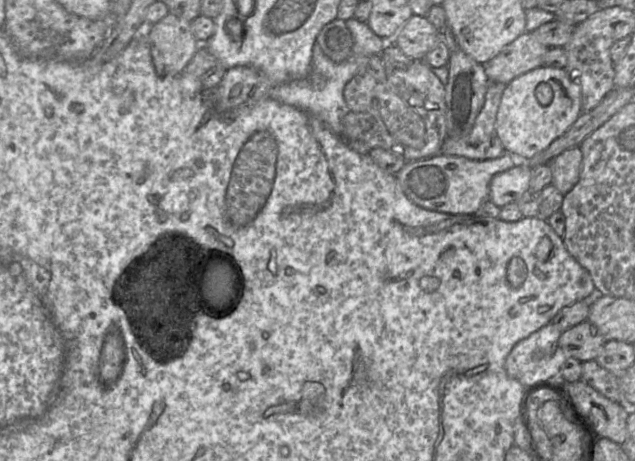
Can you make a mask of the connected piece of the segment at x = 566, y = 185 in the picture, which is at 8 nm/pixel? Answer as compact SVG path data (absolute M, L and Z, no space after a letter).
M579 146L569 148L547 162L552 171L552 182L559 192L567 194L578 182L582 165Z

